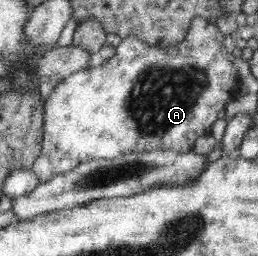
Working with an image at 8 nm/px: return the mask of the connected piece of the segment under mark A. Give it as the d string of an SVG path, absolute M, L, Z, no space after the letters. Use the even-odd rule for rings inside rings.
M203 16L193 17L183 40L169 47L154 45L133 35L121 37L121 42L119 42L119 46L116 48L115 56L111 56L109 60L105 60L101 66L87 67L66 76L55 88L52 88L43 104L43 110L46 113L43 120L42 147L31 170L37 175L39 182L42 183L49 180L54 174L71 170L78 164L89 162L91 159L112 159L125 153L151 152L157 149L171 149L180 153L191 151L195 140L209 134L211 128L213 128L213 124L219 120L219 112L224 110L225 104L229 100L235 98L235 94L239 91L238 76L239 68L233 64L233 59L224 47L219 28L214 22Z

